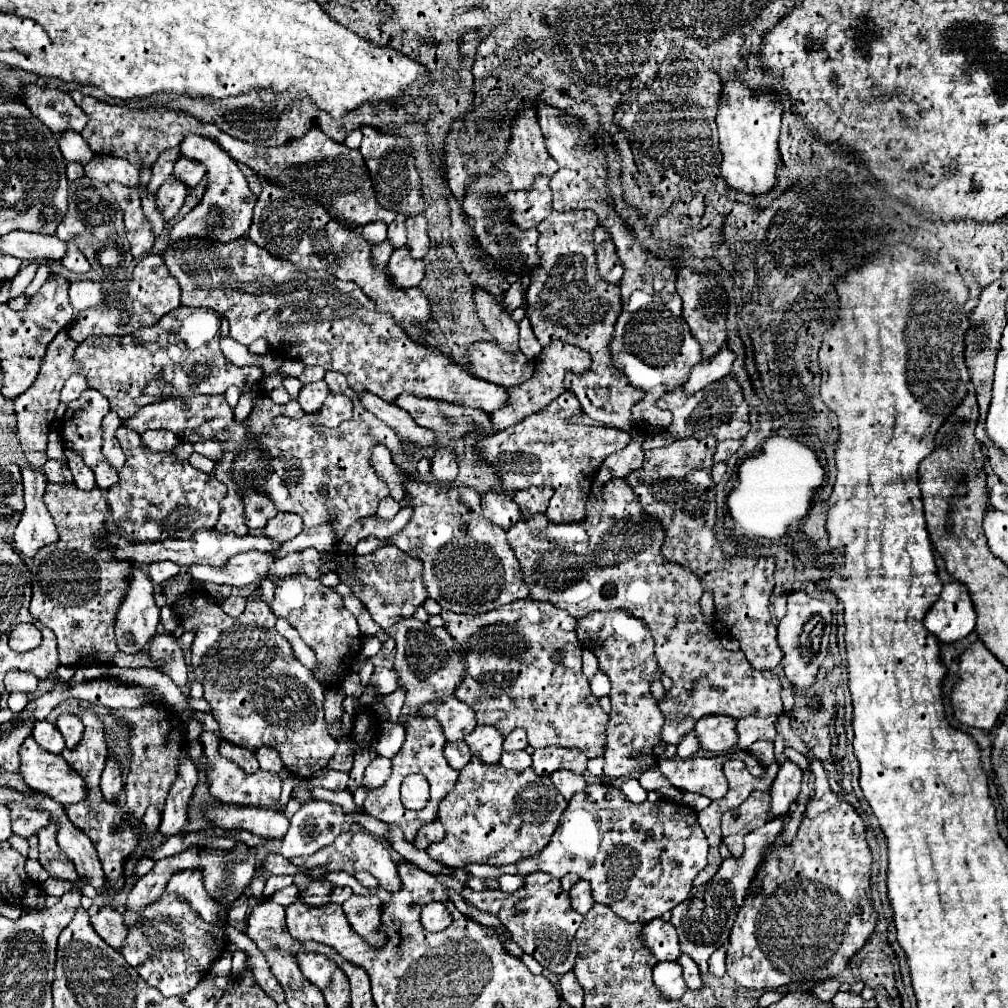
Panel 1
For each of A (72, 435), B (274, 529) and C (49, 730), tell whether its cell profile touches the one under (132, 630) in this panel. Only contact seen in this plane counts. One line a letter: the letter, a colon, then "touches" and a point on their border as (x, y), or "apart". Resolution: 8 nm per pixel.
A: apart
B: apart
C: apart

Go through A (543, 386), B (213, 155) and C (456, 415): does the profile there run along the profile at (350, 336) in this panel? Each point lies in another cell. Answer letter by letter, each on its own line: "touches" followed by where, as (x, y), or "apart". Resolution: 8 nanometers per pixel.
A: touches (504, 404)
B: touches (209, 238)
C: touches (440, 400)

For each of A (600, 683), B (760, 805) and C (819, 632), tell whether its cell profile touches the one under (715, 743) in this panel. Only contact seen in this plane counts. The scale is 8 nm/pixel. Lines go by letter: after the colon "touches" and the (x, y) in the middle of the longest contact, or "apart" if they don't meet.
A: apart
B: apart
C: apart

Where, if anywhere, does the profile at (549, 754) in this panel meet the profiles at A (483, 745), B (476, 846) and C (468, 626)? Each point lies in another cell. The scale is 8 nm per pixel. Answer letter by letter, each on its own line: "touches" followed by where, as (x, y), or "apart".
A: apart
B: touches (537, 773)
C: touches (565, 746)

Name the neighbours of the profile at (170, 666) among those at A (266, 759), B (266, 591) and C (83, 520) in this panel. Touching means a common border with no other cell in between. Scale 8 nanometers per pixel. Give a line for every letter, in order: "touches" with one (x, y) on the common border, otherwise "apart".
A: apart
B: apart
C: touches (154, 659)

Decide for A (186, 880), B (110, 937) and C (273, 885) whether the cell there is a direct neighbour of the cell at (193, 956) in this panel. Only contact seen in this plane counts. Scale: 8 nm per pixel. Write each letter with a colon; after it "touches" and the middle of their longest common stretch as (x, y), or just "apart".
A: touches (194, 910)
B: touches (124, 938)
C: apart

